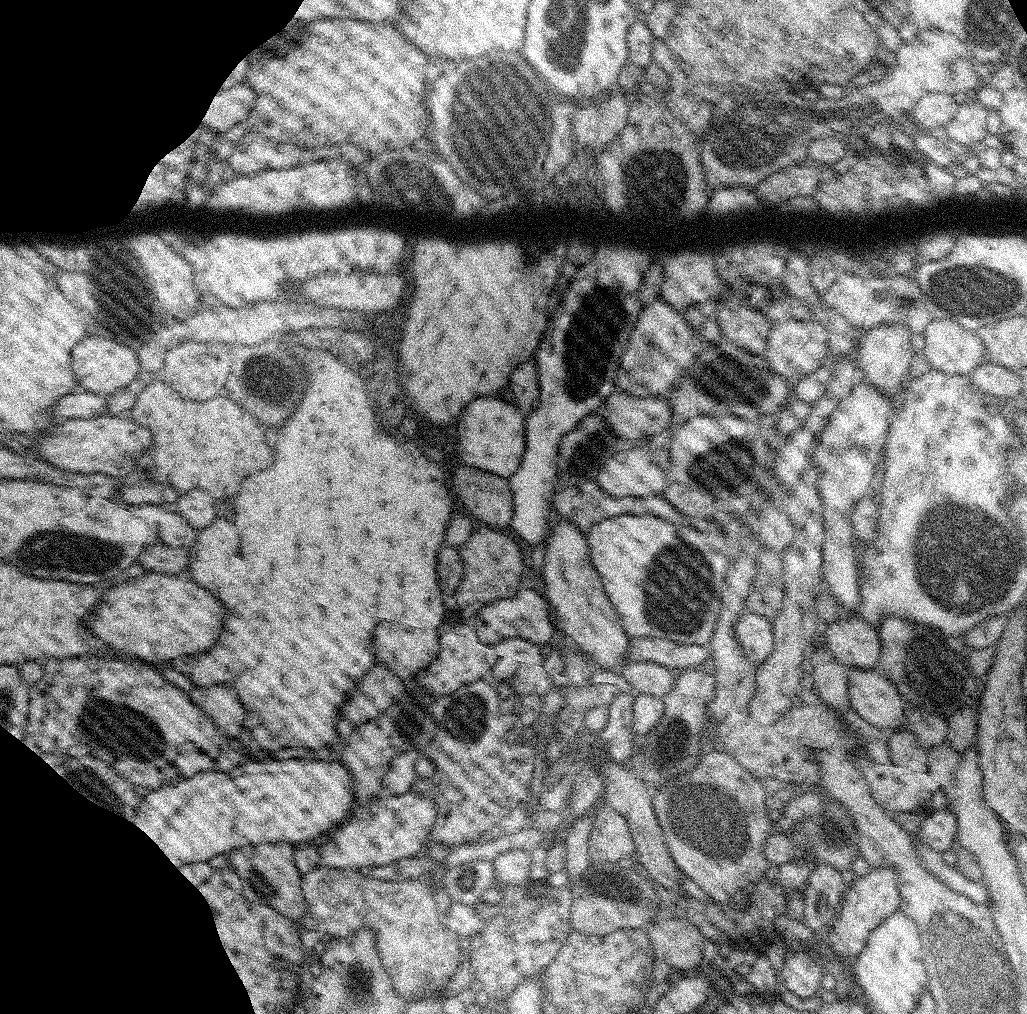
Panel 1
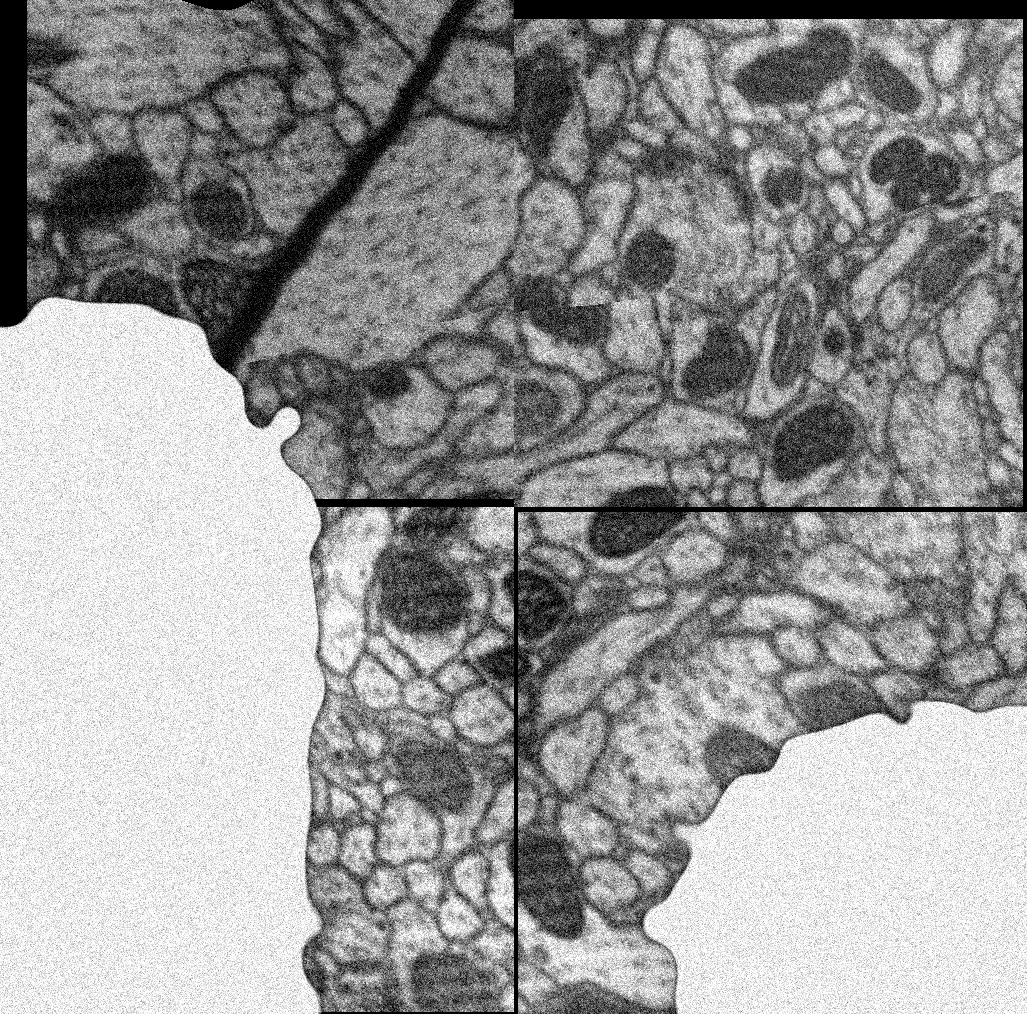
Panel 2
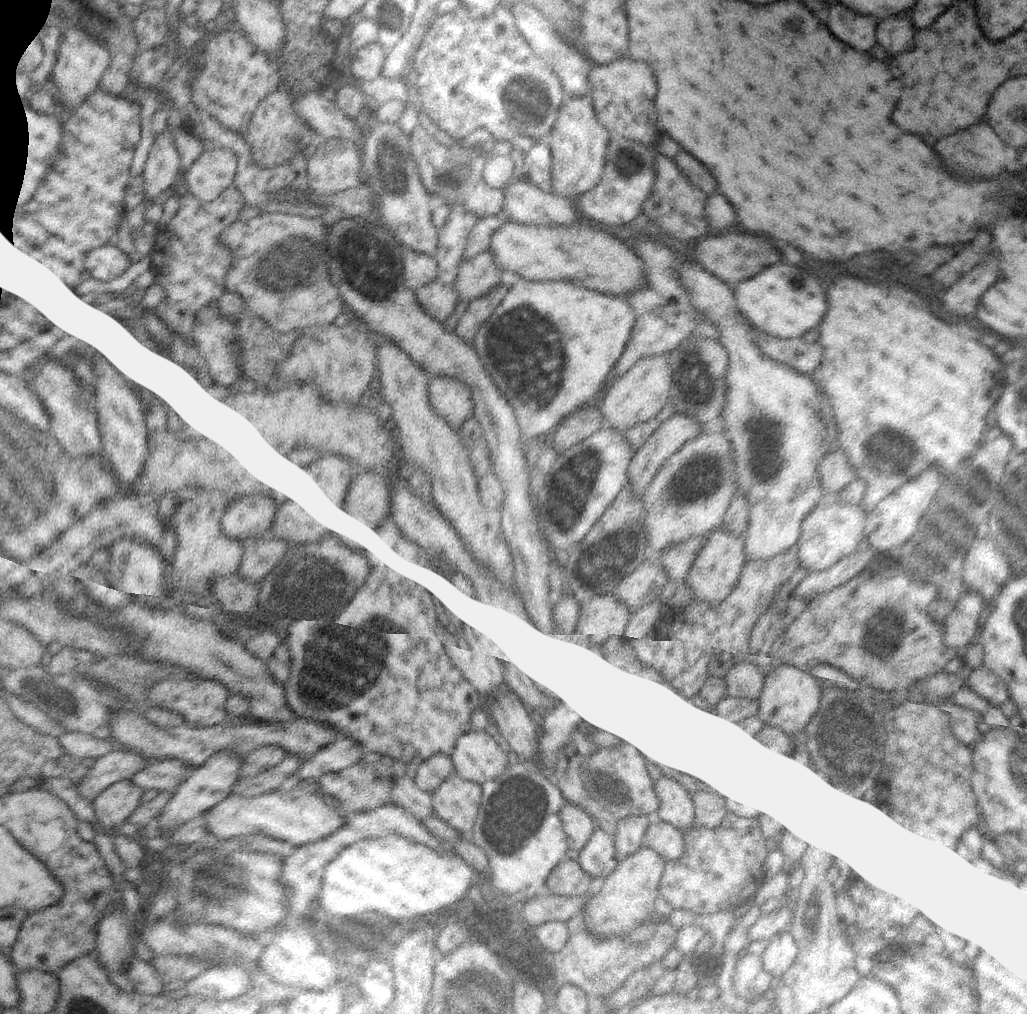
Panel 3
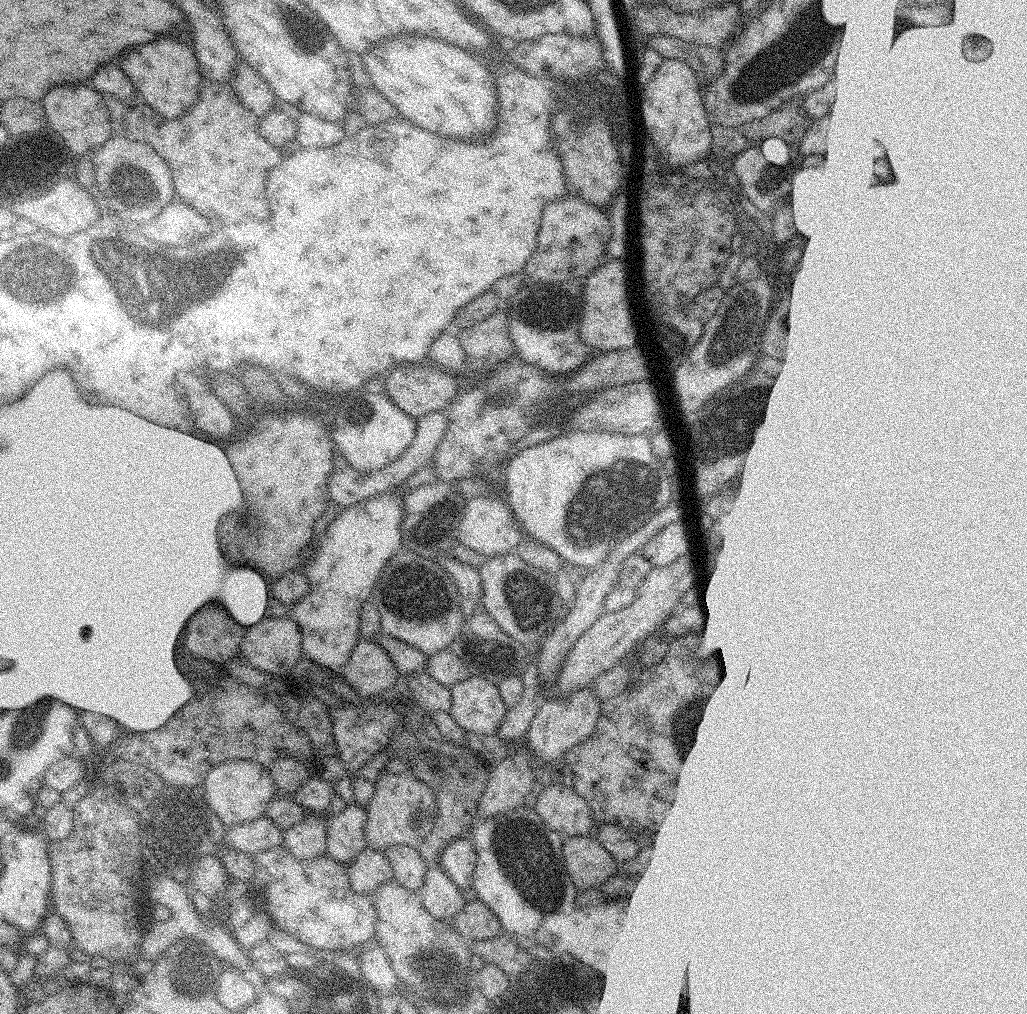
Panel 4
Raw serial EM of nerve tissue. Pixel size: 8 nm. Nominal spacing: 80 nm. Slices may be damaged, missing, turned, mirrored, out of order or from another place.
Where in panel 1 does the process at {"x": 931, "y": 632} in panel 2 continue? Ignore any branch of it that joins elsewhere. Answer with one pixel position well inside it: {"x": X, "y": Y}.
{"x": 907, "y": 754}

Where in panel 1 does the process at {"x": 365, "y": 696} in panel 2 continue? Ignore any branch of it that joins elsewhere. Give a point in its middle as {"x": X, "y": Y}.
{"x": 689, "y": 277}

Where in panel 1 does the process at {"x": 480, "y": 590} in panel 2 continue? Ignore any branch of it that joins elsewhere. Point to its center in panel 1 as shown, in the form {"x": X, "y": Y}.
{"x": 632, "y": 419}

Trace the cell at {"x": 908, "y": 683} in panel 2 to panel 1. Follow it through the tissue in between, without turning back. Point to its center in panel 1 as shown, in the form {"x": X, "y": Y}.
{"x": 929, "y": 732}

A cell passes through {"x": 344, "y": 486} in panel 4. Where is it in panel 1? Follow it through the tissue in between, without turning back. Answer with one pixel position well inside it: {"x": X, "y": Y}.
{"x": 525, "y": 381}

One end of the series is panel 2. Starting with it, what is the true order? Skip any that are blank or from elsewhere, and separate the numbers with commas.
2, 4, 3, 1

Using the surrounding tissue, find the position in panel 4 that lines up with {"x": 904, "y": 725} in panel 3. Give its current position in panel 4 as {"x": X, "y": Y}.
{"x": 119, "y": 819}

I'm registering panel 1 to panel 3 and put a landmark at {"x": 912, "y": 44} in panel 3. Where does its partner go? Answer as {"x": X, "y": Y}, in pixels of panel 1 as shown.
{"x": 202, "y": 492}

